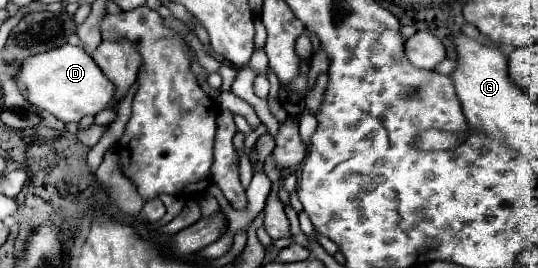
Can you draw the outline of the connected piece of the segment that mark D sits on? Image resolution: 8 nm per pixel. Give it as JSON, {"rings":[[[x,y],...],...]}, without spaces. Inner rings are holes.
{"rings":[[[70,44],[26,58],[20,64],[16,80],[22,84],[30,104],[54,114],[62,122],[80,122],[80,118],[86,114],[94,116],[96,112],[108,108],[114,98],[114,84],[82,48]]]}

